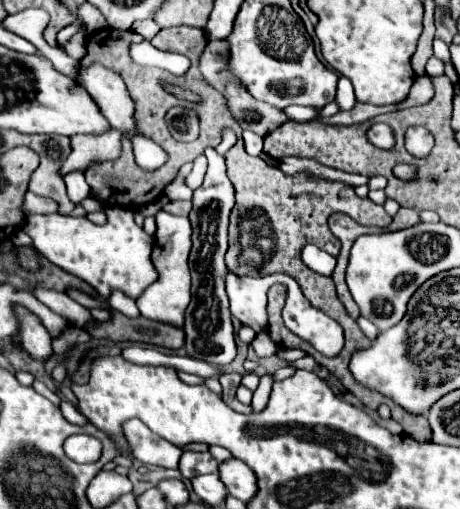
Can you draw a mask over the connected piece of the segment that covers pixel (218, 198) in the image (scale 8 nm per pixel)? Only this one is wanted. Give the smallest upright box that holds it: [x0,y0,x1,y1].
[186,148,236,366]

